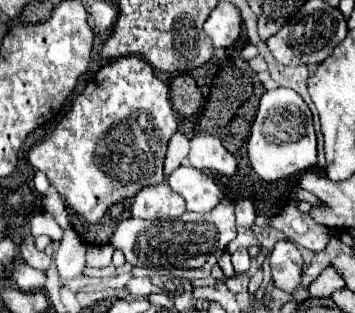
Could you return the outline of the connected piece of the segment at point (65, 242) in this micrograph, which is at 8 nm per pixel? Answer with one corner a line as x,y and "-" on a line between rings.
67,231
55,253
55,263
61,273
61,281
75,279
83,275
85,269
85,247
75,231

